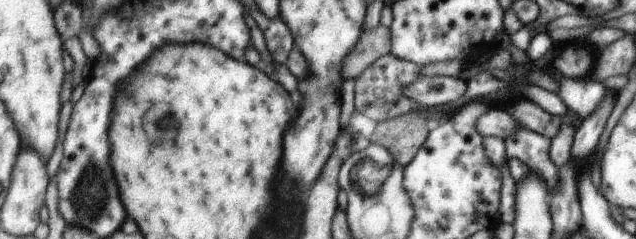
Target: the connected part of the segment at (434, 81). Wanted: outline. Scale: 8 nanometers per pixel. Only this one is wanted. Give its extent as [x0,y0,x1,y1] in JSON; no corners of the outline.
[403,76,467,106]

